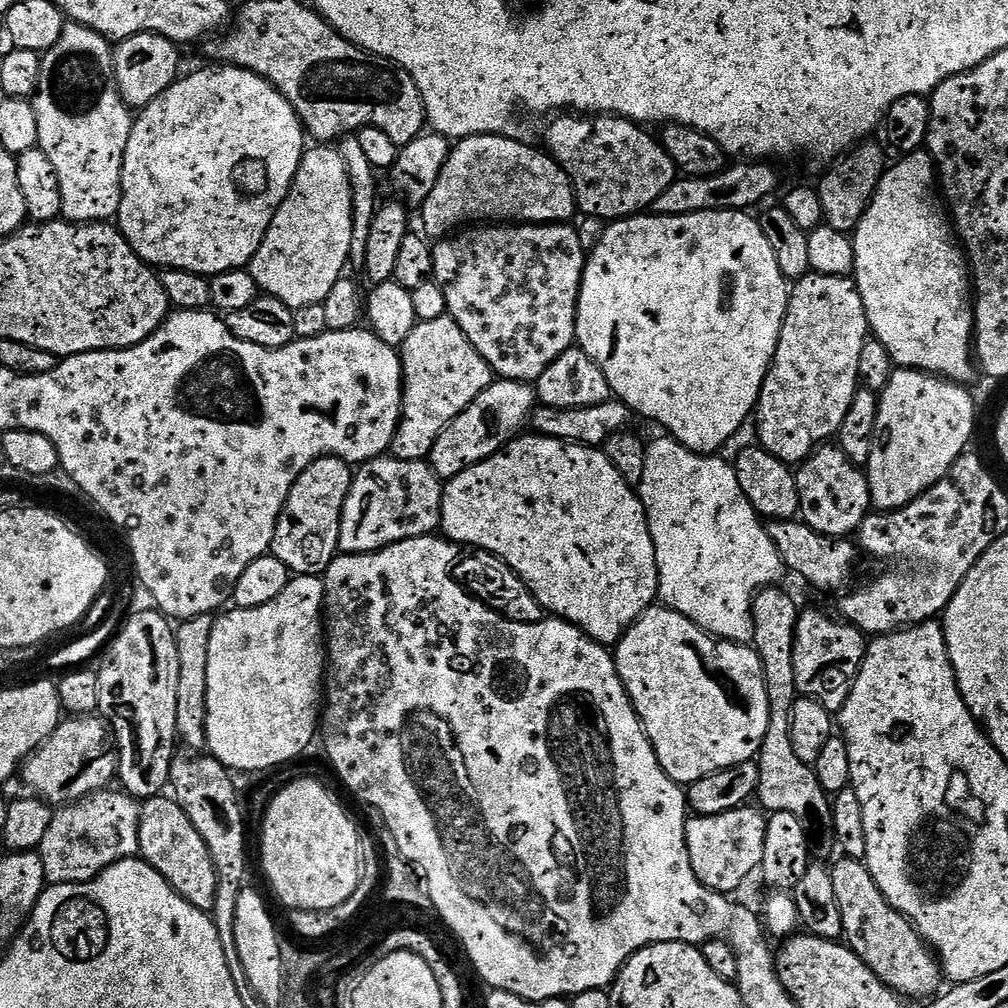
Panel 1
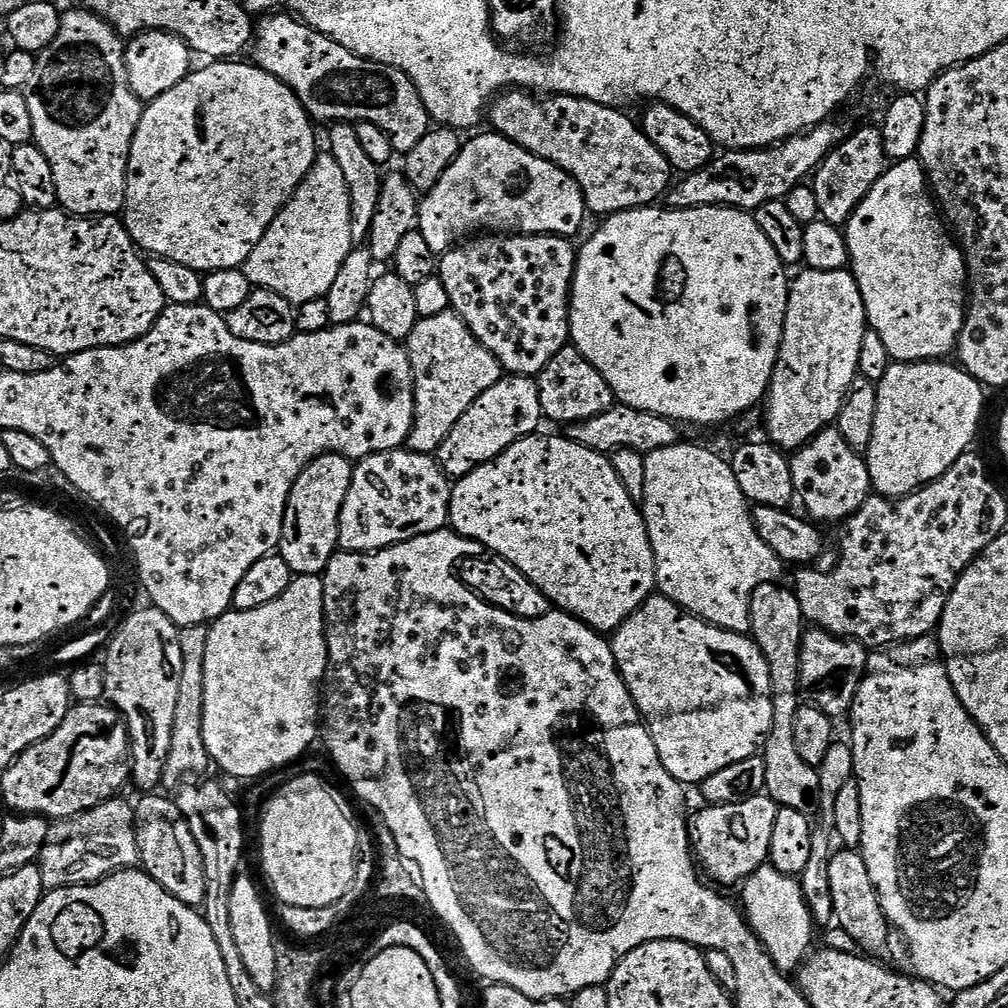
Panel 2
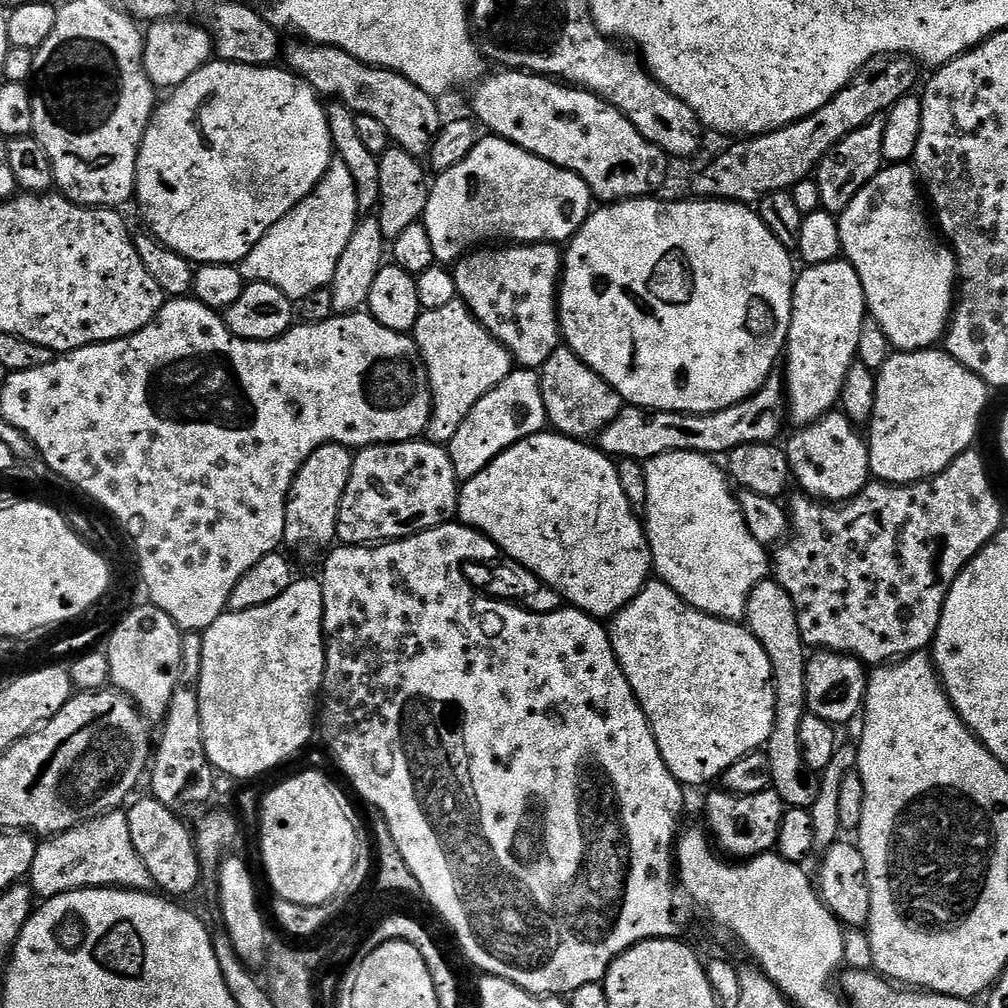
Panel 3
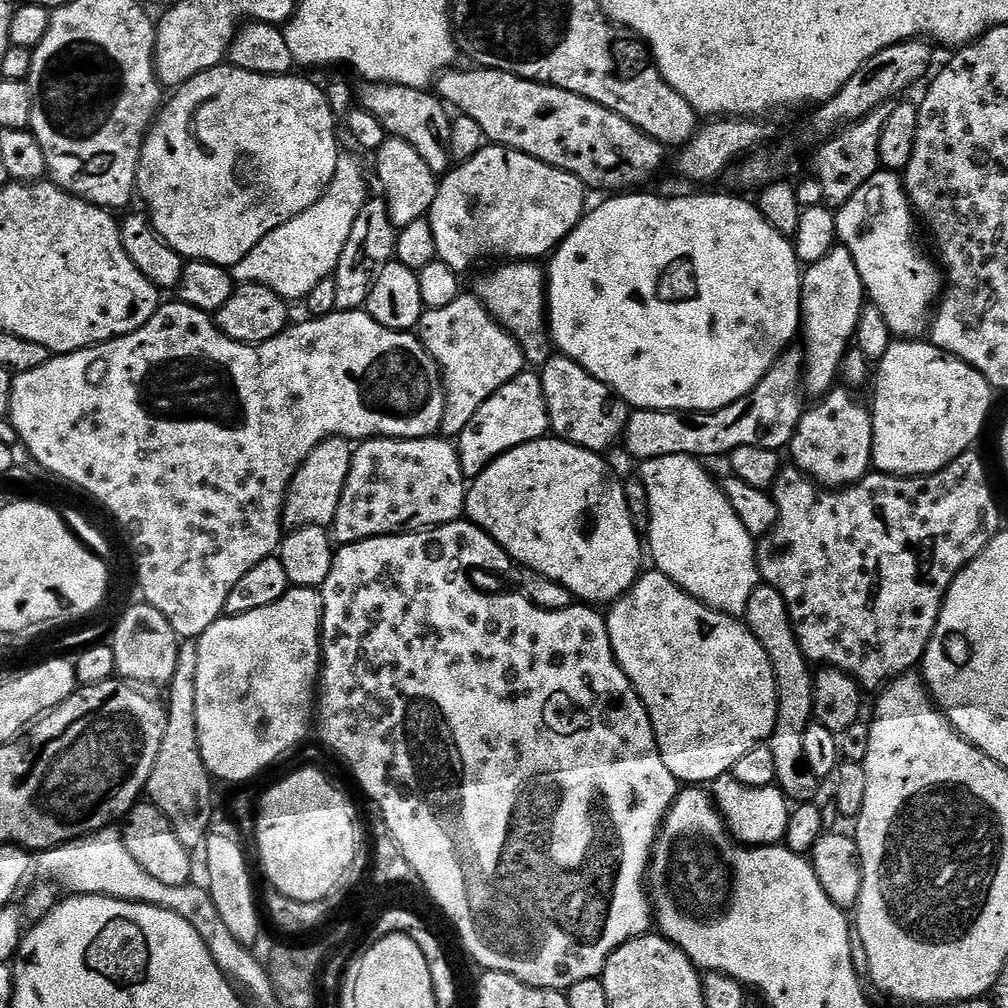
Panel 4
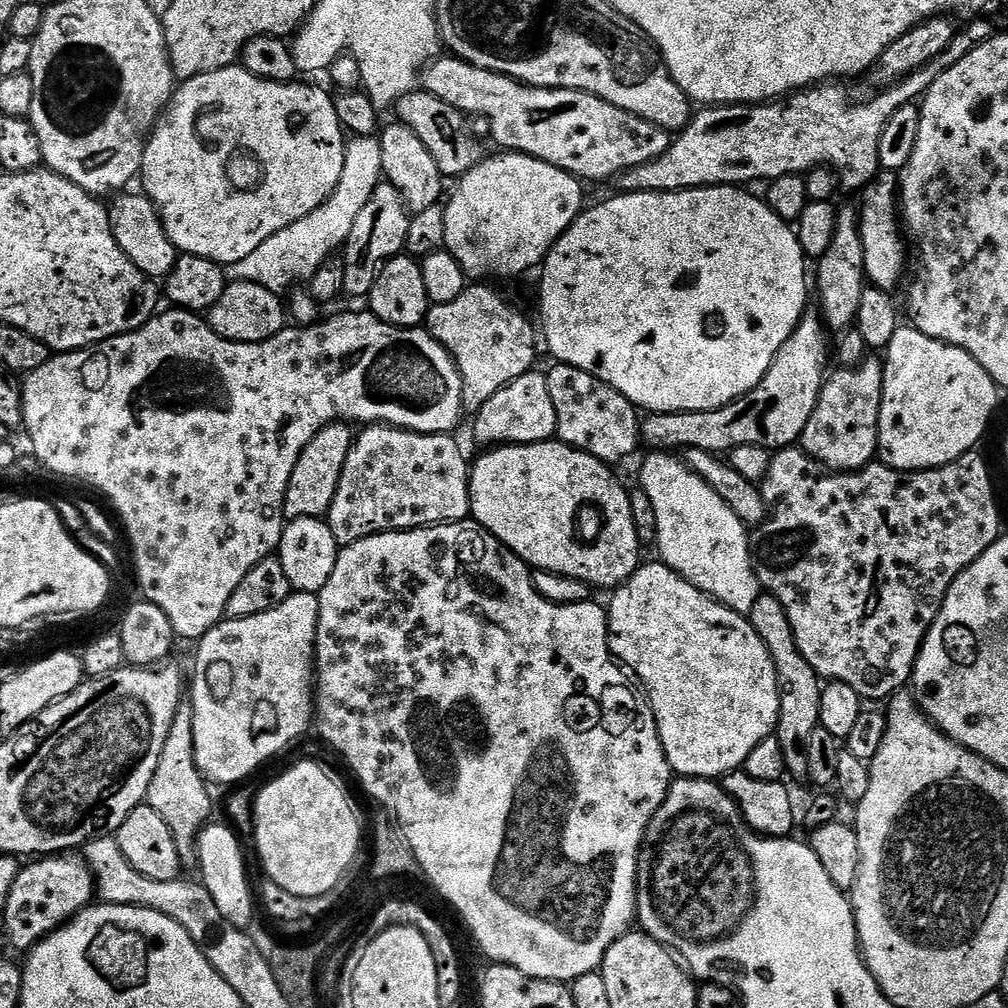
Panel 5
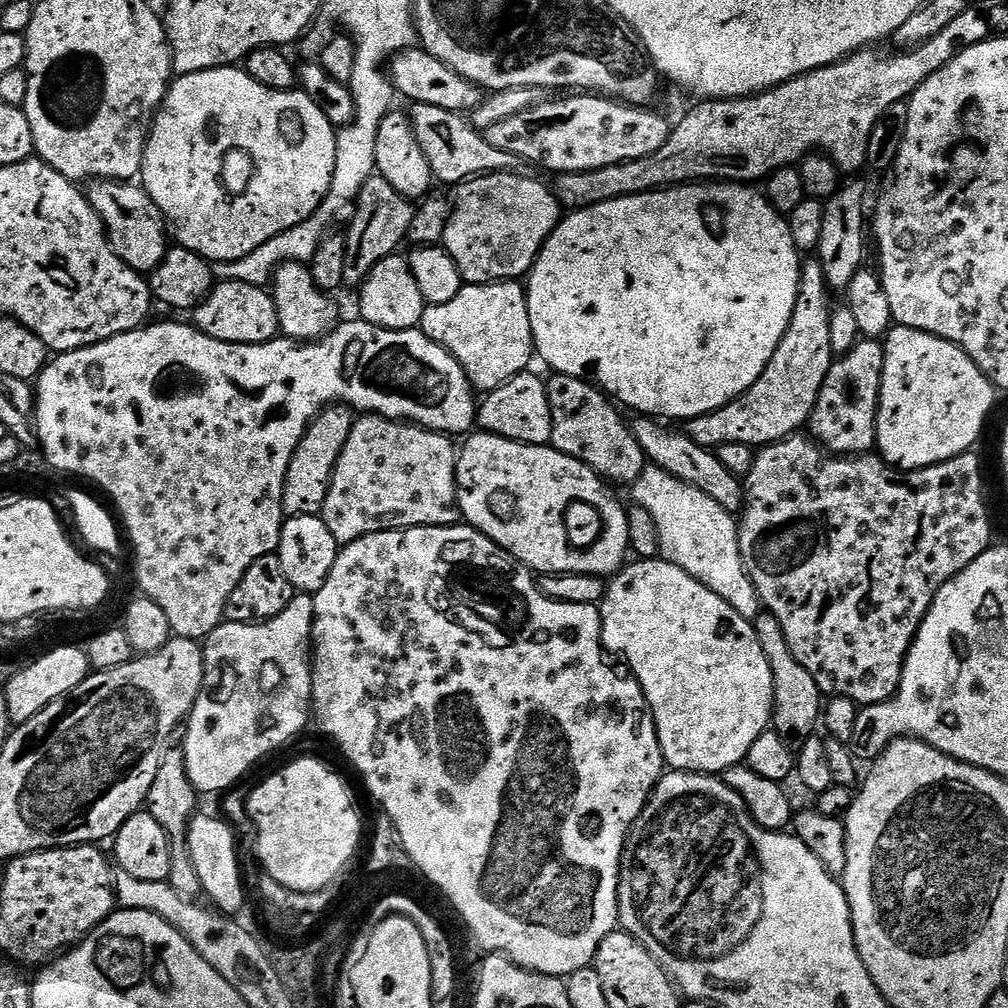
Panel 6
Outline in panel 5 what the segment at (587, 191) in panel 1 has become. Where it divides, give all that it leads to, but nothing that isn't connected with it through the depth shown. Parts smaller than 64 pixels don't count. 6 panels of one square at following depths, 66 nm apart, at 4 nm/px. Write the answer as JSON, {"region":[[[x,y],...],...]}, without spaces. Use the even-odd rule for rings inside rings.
{"region":[[[451,54],[429,60],[418,77],[418,84],[423,91],[434,94],[434,98],[446,102],[446,106],[454,106],[461,114],[485,116],[497,149],[521,152],[542,162],[550,162],[550,166],[558,166],[584,182],[611,181],[634,166],[657,160],[670,143],[669,133],[626,110],[618,110],[618,106],[610,106],[610,102],[589,92],[569,88],[530,88],[500,72],[490,72],[467,64]]]}

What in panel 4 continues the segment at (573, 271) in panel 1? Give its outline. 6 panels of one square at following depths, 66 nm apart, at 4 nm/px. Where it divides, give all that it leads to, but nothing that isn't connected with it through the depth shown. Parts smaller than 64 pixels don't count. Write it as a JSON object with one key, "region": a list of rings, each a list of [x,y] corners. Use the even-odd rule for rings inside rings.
{"region":[[[513,260],[501,263],[500,268],[488,272],[474,288],[474,295],[486,310],[519,343],[525,361],[532,366],[542,366],[554,355],[554,345],[548,327],[548,290],[546,272],[539,263],[531,260]]]}

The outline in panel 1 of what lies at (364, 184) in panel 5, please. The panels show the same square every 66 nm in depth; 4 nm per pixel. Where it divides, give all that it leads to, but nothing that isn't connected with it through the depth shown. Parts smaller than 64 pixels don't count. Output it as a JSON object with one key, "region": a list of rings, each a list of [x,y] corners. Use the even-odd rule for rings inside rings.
{"region":[[[312,147],[305,151],[288,196],[274,214],[270,230],[266,230],[266,238],[262,238],[262,246],[258,246],[250,265],[252,277],[261,293],[282,301],[293,310],[322,304],[326,294],[334,290],[334,282],[338,282],[345,275],[344,268],[346,270],[349,267],[352,230],[350,174],[346,170],[346,162],[342,162],[342,154],[335,147]]]}

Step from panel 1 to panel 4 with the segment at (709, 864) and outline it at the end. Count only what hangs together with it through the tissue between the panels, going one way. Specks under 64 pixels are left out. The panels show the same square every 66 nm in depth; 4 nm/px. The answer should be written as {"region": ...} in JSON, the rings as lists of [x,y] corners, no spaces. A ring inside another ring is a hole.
{"region":[[[729,774],[712,780],[710,795],[728,827],[729,836],[739,844],[746,844],[749,848],[770,848],[783,841],[790,822],[790,801],[776,784],[761,788],[742,786],[738,778]]]}

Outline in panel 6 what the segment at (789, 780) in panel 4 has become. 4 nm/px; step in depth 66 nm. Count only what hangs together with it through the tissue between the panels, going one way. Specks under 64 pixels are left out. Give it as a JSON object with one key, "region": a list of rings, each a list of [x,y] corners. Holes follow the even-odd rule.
{"region":[[[761,614],[755,621],[758,642],[762,642],[762,650],[770,662],[770,670],[774,678],[774,711],[772,724],[774,731],[789,742],[803,742],[817,731],[822,720],[822,693],[814,682],[810,670],[794,658],[790,646],[786,642],[786,634],[782,634],[782,626],[778,618]]]}

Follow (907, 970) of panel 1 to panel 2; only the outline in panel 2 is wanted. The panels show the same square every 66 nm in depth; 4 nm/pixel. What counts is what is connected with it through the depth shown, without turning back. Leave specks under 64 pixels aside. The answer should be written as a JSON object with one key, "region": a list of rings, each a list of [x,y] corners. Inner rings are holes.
{"region":[[[833,851],[830,862],[830,891],[833,894],[835,923],[857,944],[855,947],[864,954],[880,954],[888,948],[894,937],[894,929],[880,905],[880,896],[876,892],[874,882],[870,878],[870,870],[866,870],[866,862],[859,851]]]}

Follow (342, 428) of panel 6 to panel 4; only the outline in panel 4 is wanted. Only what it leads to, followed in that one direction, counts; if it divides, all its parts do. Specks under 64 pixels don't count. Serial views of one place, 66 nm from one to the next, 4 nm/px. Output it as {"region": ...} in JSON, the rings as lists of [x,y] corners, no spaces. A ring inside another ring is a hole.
{"region":[[[332,436],[323,440],[314,450],[310,450],[302,466],[288,483],[288,493],[284,499],[283,527],[293,530],[302,527],[322,527],[327,529],[336,517],[338,502],[342,498],[342,490],[346,486],[346,478],[350,474],[350,462],[354,444],[340,436]]]}

